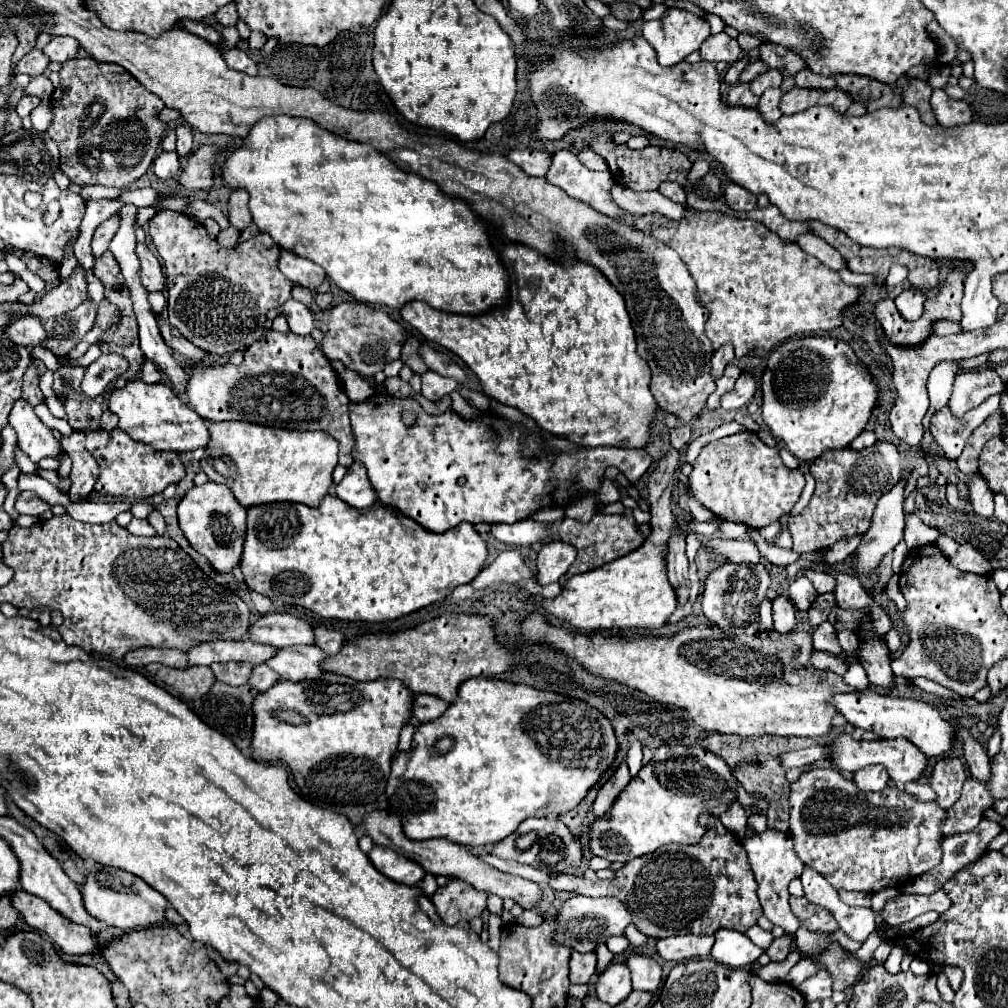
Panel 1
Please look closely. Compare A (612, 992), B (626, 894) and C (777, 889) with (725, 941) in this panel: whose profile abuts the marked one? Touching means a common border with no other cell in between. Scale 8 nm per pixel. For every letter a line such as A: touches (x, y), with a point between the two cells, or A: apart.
A: apart
B: touches (730, 928)
C: apart

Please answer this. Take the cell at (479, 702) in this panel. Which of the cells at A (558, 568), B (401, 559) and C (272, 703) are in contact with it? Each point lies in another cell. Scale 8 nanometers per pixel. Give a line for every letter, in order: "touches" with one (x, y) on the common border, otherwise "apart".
A: apart
B: apart
C: touches (389, 771)

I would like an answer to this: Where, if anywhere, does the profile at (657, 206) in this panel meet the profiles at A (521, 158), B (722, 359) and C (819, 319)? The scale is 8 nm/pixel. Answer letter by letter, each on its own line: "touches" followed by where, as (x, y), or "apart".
A: apart
B: apart
C: touches (662, 216)

